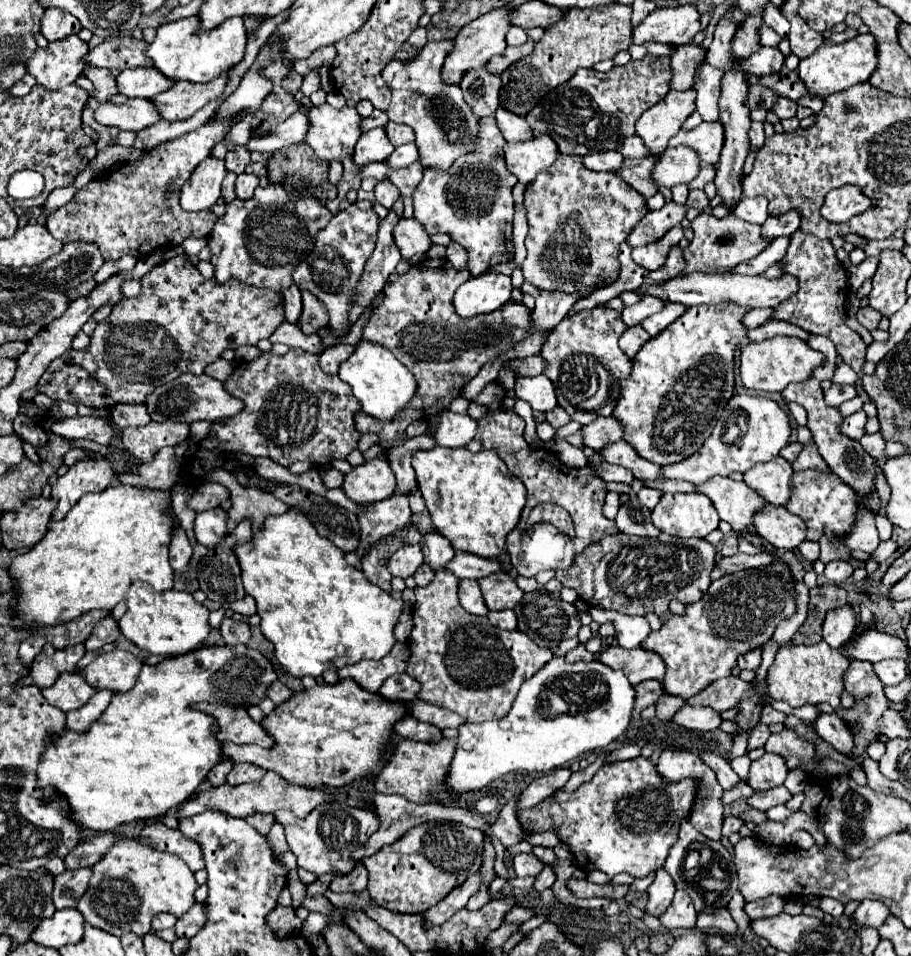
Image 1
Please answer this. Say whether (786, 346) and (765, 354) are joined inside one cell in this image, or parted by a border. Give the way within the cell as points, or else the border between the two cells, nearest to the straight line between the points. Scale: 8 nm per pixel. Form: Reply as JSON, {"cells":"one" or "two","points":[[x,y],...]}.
{"cells":"one","points":[[774,348]]}

